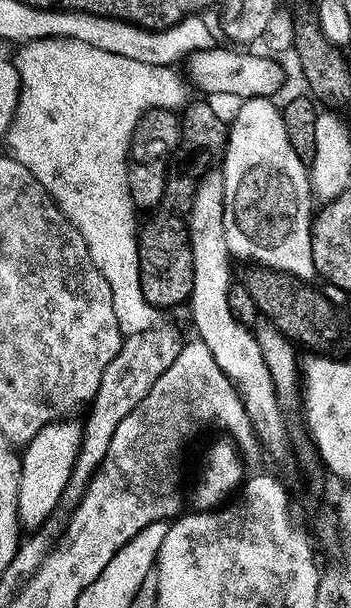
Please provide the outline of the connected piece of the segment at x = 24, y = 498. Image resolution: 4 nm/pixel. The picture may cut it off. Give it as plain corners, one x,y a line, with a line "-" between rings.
77,419
59,420
57,424
44,426
24,445
20,452
20,471
18,473
18,522
23,529
41,528
48,517
59,511
64,494
64,486
68,486
68,478
74,469
78,451
82,445
84,431

